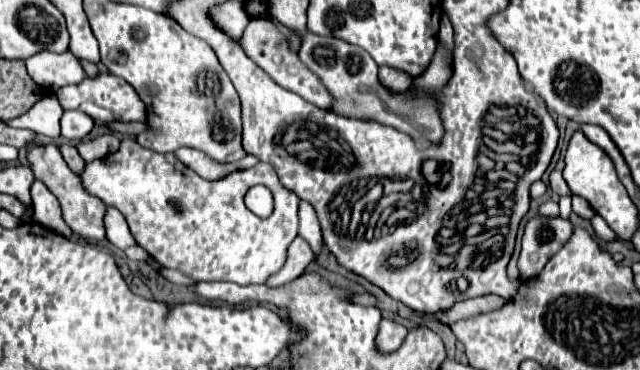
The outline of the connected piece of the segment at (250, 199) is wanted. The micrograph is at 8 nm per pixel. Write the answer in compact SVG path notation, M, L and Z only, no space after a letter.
M254 186L244 198L245 205L254 214L268 217L273 211L273 196L264 186Z

